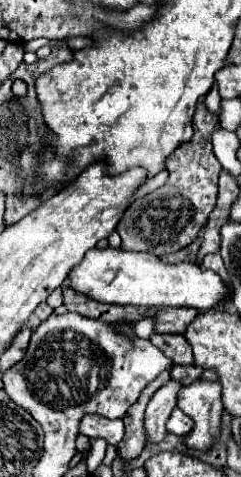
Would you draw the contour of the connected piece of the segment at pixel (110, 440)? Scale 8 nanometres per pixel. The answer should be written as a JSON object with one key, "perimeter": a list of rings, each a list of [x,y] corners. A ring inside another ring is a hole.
{"perimeter":[[[85,415],[81,419],[81,429],[83,435],[89,439],[105,439],[107,445],[117,445],[123,439],[125,427],[123,419],[107,419],[101,415]]]}

